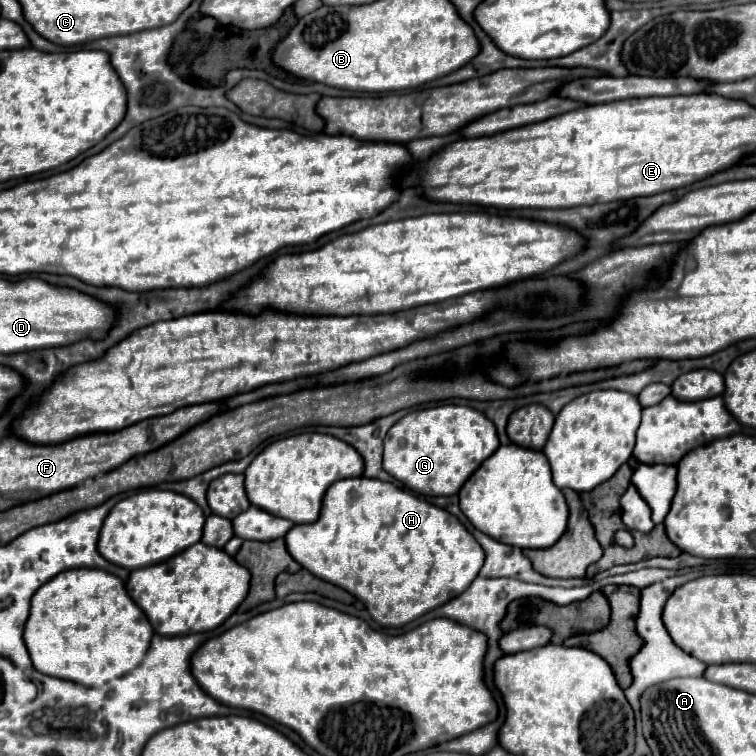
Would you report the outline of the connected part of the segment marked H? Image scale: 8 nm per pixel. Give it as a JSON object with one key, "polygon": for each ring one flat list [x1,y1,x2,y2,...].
{"polygon":[[346,478,332,484,324,496,320,518,312,524,296,524,284,540,290,556,302,568,360,598,370,616,388,628,404,626,464,592,484,562,484,550,456,516,388,482,368,478]]}

